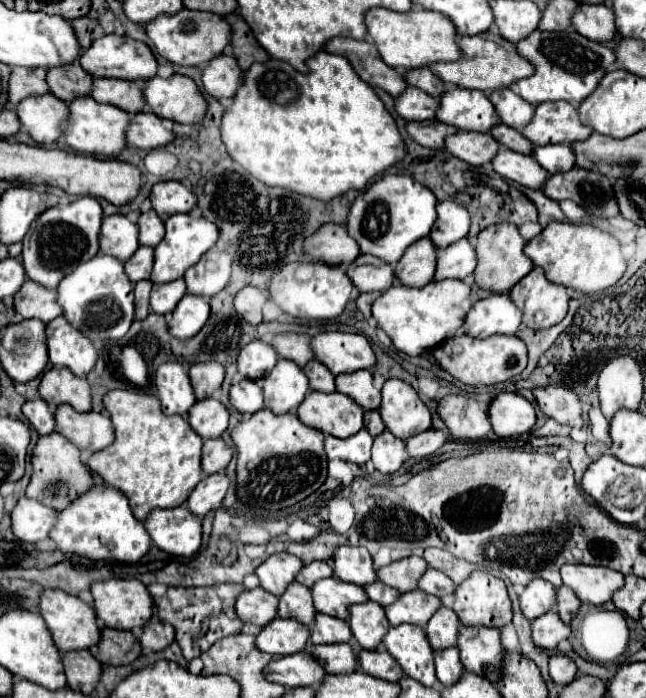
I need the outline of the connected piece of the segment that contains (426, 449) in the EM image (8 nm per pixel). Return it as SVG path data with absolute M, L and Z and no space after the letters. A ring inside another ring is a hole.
M425 430L421 434L415 434L411 438L407 438L407 454L415 456L415 458L425 458L429 454L433 454L437 448L441 448L445 442L445 434L439 430Z

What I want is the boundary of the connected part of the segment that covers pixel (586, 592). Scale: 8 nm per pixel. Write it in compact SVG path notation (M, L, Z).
M565 564L561 568L561 578L565 586L575 590L581 602L595 606L611 602L613 594L623 588L625 580L625 576L617 570L587 564Z

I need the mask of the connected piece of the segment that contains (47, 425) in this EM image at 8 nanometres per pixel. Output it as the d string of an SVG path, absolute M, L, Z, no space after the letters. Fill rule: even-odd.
M41 398L27 400L23 404L23 414L39 434L51 434L55 430L55 416L49 410L49 406L45 404L45 400L41 400Z

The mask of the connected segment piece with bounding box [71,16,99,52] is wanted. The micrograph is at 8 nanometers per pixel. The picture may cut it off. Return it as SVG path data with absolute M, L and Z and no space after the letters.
M83 16L83 18L77 18L77 20L73 20L71 24L73 24L73 28L75 28L75 34L77 34L77 40L79 40L79 44L81 44L81 52L85 52L85 50L91 46L91 42L93 42L91 34L93 34L95 26L99 24L99 20L93 20L93 18L87 18L87 16Z

